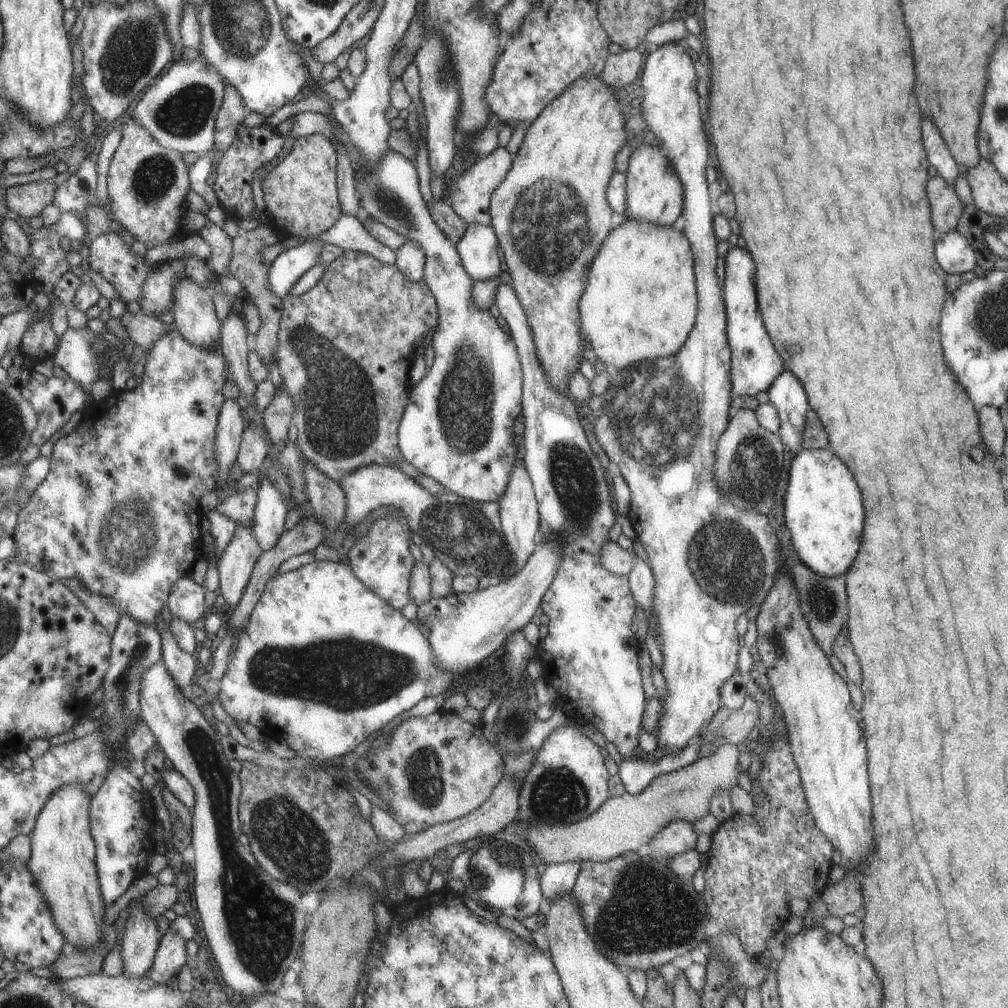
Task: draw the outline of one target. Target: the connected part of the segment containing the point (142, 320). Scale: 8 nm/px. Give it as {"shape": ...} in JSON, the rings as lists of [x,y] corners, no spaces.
{"shape":[[[141,310],[134,314],[125,311],[117,321],[127,330],[127,336],[132,342],[140,346],[144,353],[163,333],[175,330],[173,323],[165,325]]]}

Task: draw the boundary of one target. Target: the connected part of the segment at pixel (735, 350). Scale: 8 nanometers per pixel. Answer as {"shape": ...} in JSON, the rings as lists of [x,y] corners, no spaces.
{"shape":[[[729,247],[724,256],[723,298],[726,300],[727,340],[731,347],[731,380],[732,397],[747,394],[754,396],[758,392],[766,392],[774,378],[784,369],[782,357],[774,348],[766,327],[762,321],[762,313],[758,309],[758,297],[755,282],[755,266],[747,250],[739,247]]]}

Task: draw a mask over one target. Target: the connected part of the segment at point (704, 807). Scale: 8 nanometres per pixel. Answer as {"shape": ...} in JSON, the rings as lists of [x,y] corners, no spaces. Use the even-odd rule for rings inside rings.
{"shape":[[[719,745],[713,754],[698,757],[695,762],[680,769],[657,775],[639,794],[623,793],[609,797],[589,816],[566,825],[528,826],[522,846],[529,846],[542,864],[552,865],[567,861],[601,862],[626,852],[636,852],[641,844],[648,843],[666,824],[676,820],[690,823],[709,813],[709,798],[719,790],[737,785],[736,776],[740,752],[735,745]]]}

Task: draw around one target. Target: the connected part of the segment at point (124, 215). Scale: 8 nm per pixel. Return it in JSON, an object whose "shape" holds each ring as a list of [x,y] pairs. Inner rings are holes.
{"shape":[[[132,115],[126,118],[121,129],[121,141],[111,159],[107,189],[111,200],[111,212],[115,219],[146,248],[173,242],[187,235],[181,226],[181,214],[185,208],[185,194],[189,190],[187,167],[179,152],[164,149],[139,124]]]}

